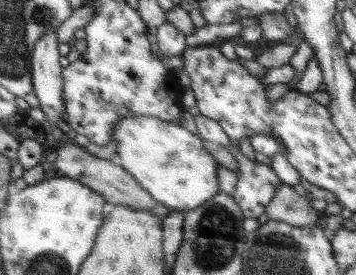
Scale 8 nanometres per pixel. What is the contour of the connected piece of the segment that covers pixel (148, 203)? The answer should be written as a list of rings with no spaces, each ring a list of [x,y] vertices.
[[[72,140],[61,144],[57,153],[55,164],[58,174],[79,180],[80,183],[84,183],[95,189],[96,192],[102,193],[110,208],[115,205],[124,205],[133,209],[144,209],[154,213],[156,217],[160,217],[162,220],[170,213],[170,209],[160,202],[156,202],[148,194],[148,191],[138,184],[136,178],[126,172],[124,168],[121,168],[117,161],[98,158]]]

